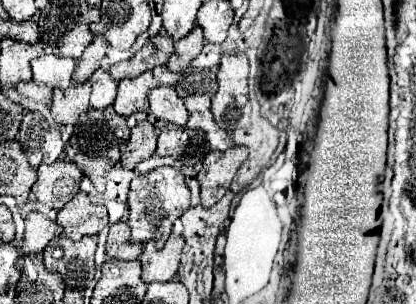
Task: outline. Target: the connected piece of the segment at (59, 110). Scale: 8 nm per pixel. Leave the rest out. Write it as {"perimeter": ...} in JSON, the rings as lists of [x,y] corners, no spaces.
{"perimeter":[[[91,81],[71,83],[71,87],[67,89],[53,89],[51,113],[55,121],[65,125],[77,123],[79,115],[89,109],[89,93],[91,93]]]}

